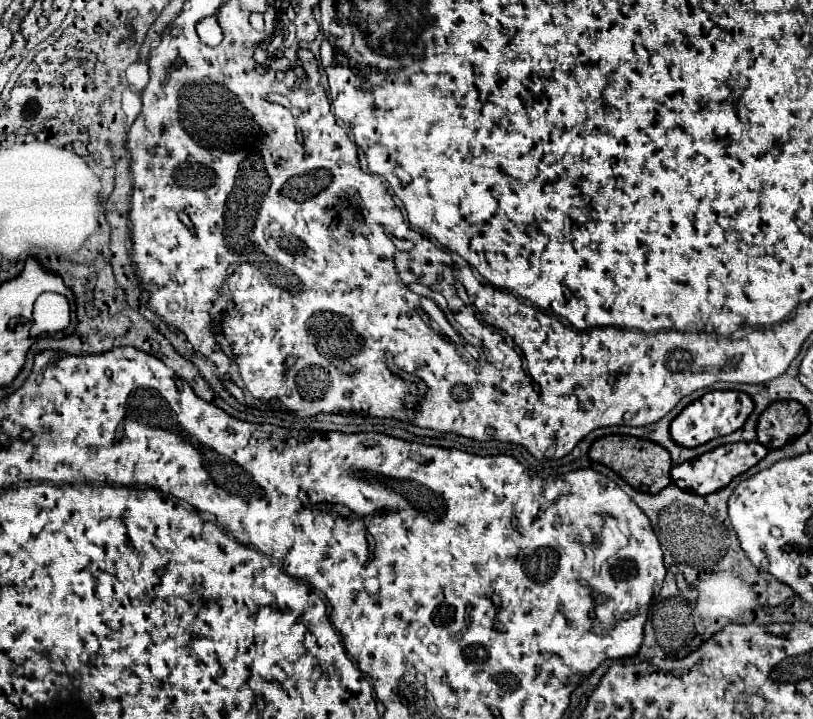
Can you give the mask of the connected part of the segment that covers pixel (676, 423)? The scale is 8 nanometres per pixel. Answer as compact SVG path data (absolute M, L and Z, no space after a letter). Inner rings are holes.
M722 390L722 392L708 392L702 398L694 400L692 404L688 404L670 424L670 436L674 442L678 442L678 446L682 448L694 448L700 444L706 444L708 440L716 438L716 436L726 436L736 432L746 418L752 414L752 400L750 396L742 394L742 392L732 392L732 390Z

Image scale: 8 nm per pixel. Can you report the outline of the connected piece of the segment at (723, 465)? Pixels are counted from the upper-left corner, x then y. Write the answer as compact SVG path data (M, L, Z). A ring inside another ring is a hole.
M734 442L734 444L724 444L724 446L718 446L702 456L698 456L696 460L692 462L684 462L684 464L676 464L672 466L670 470L670 476L672 476L672 482L686 490L686 492L694 492L694 494L714 494L718 490L722 490L724 486L728 486L732 482L732 478L744 474L746 470L750 470L752 466L756 466L764 456L766 456L766 448L758 442Z

